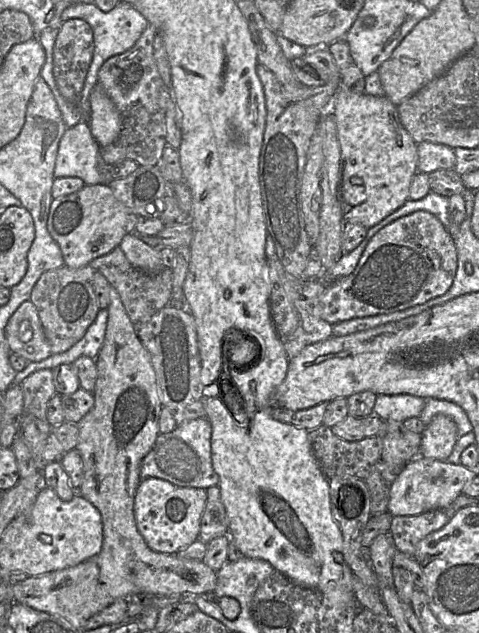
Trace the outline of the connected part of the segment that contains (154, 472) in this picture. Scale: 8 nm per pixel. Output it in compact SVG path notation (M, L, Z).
M206 418L184 422L170 433L159 433L153 447L141 462L141 480L153 477L179 487L201 489L218 486L219 477L212 465L211 434L212 427Z

